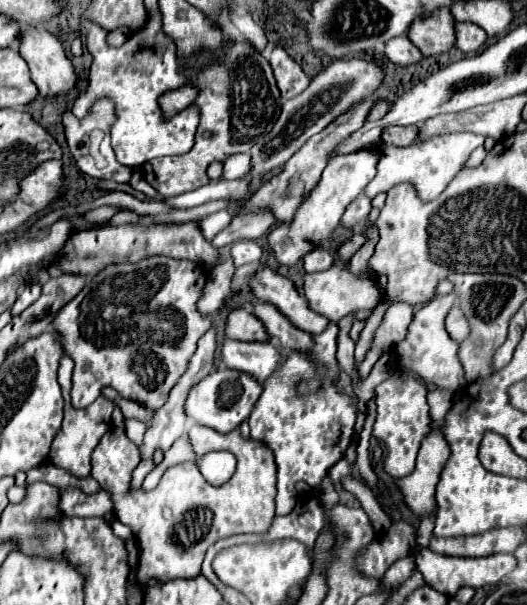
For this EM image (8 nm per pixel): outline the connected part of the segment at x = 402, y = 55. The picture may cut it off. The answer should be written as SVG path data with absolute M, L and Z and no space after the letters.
M393 37L391 41L387 41L387 51L385 51L387 59L395 65L401 65L401 67L409 67L409 65L417 65L423 55L421 51L405 37Z

